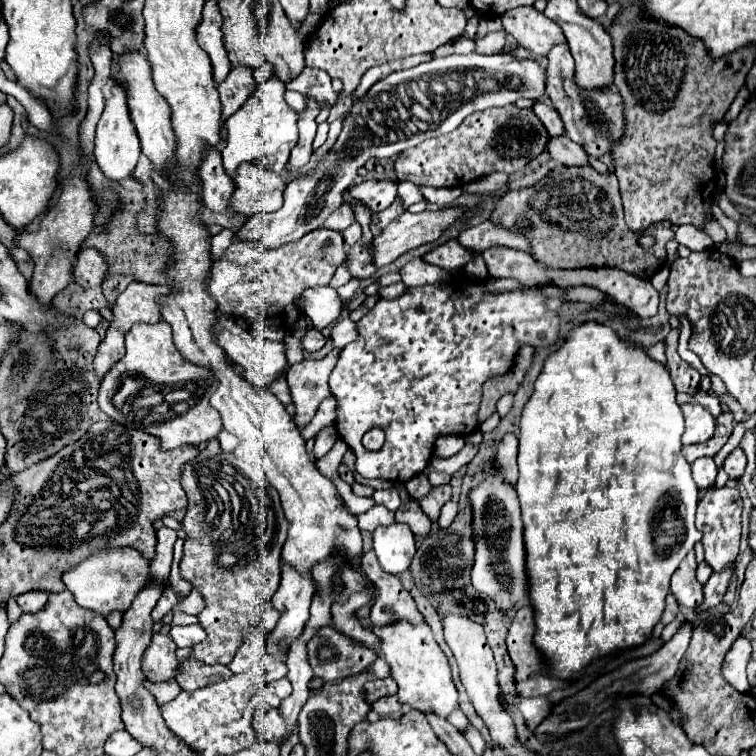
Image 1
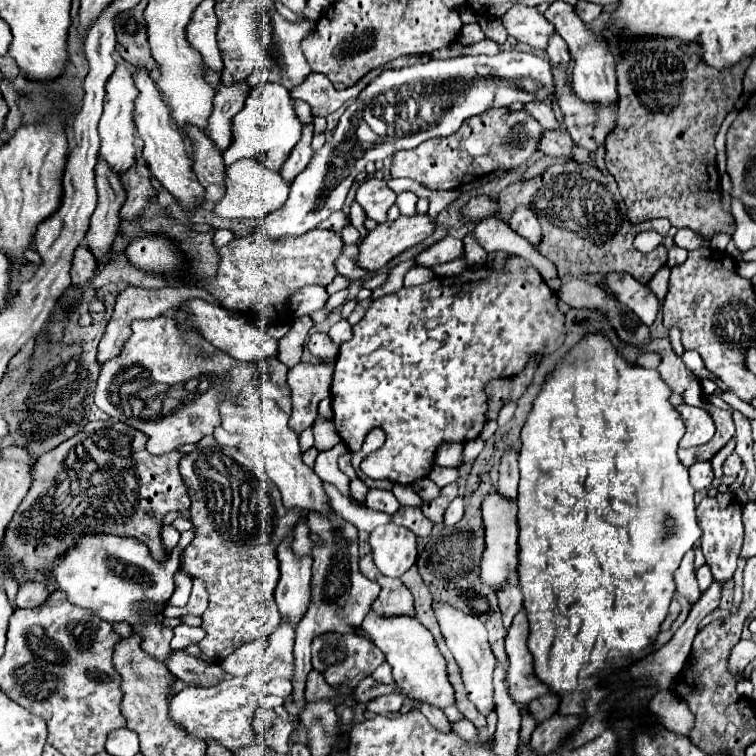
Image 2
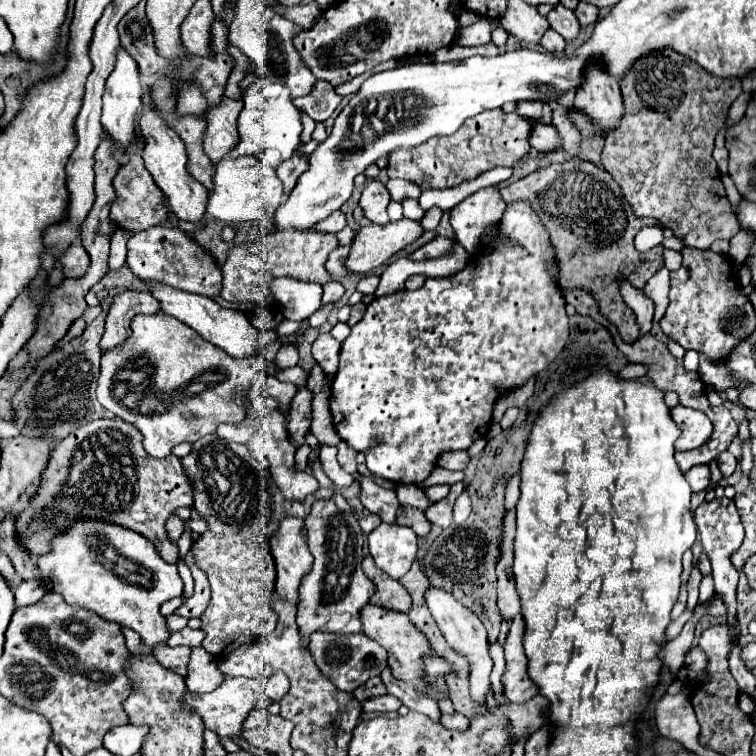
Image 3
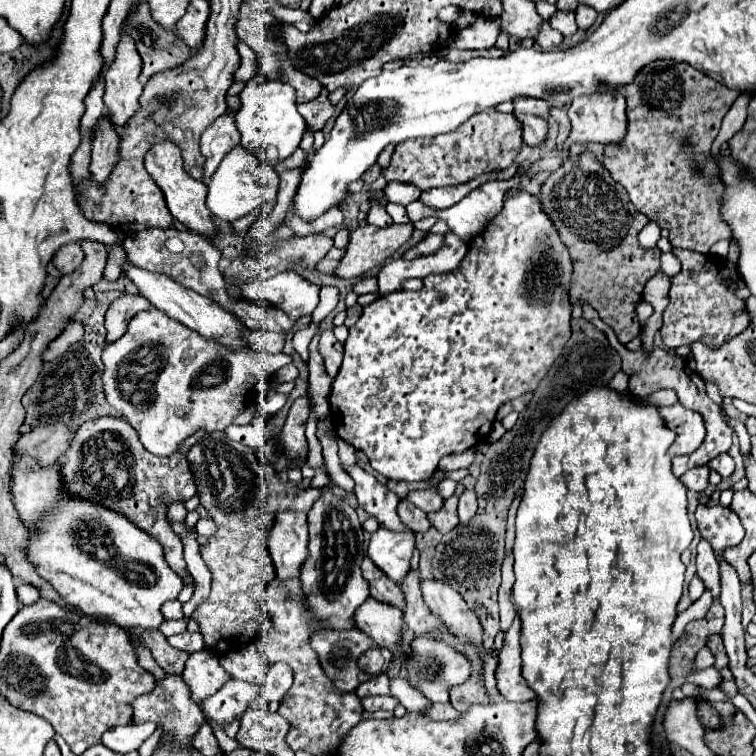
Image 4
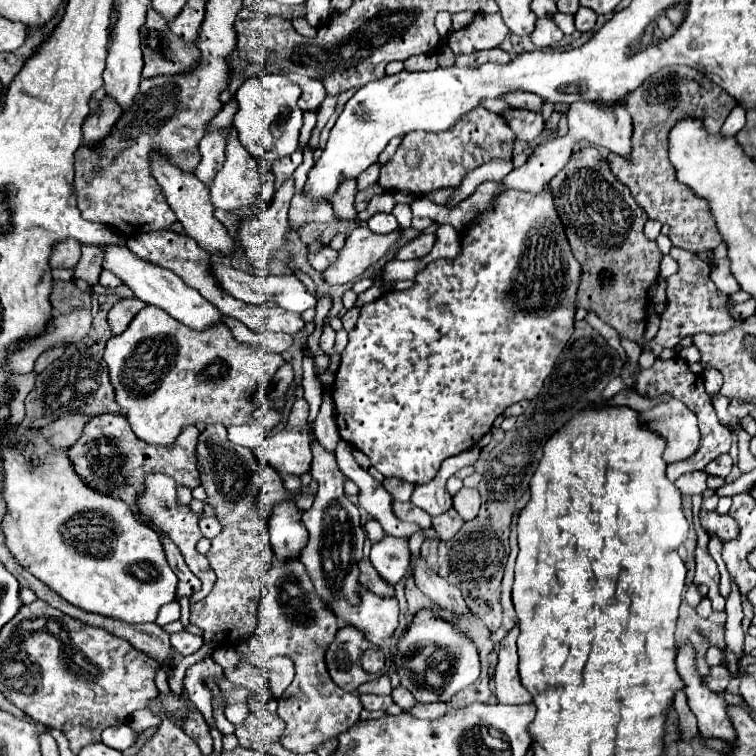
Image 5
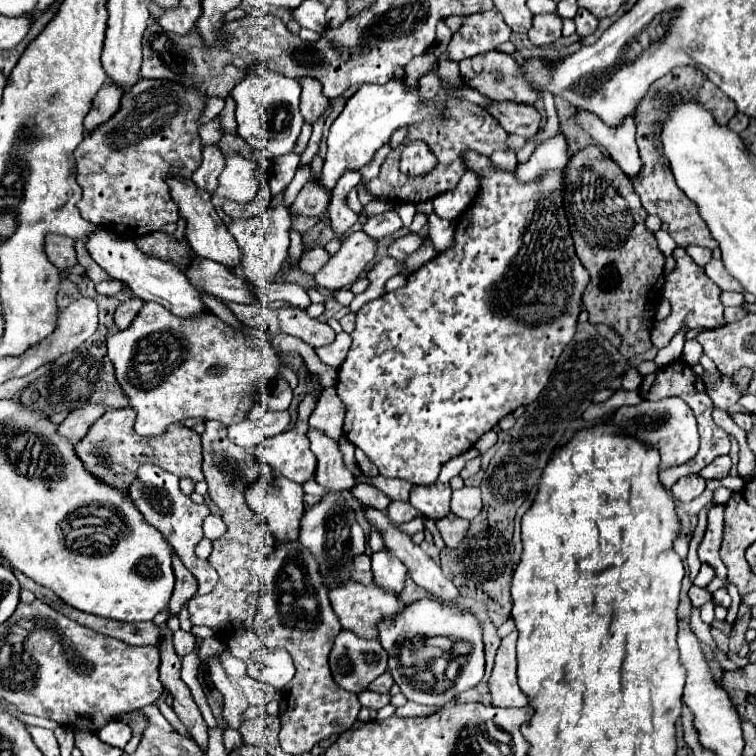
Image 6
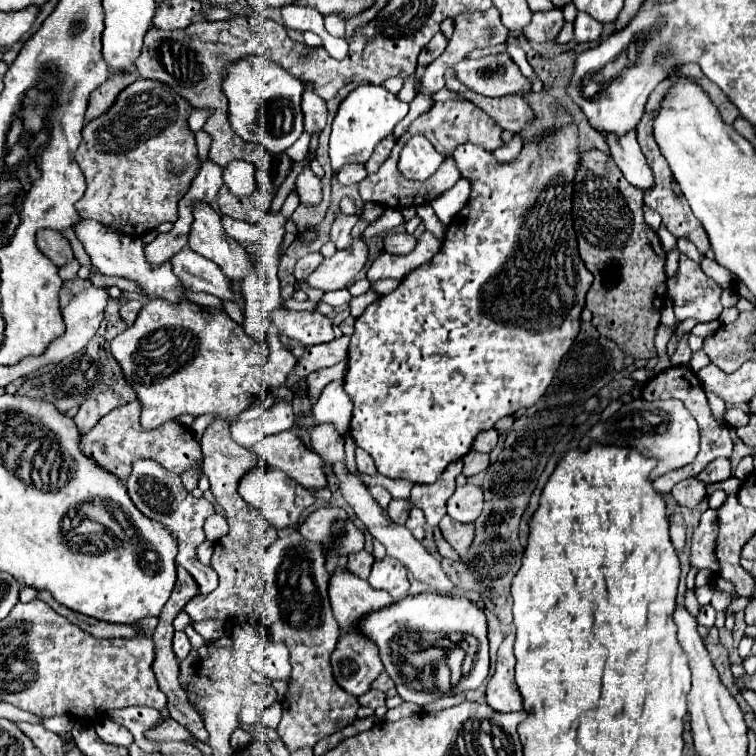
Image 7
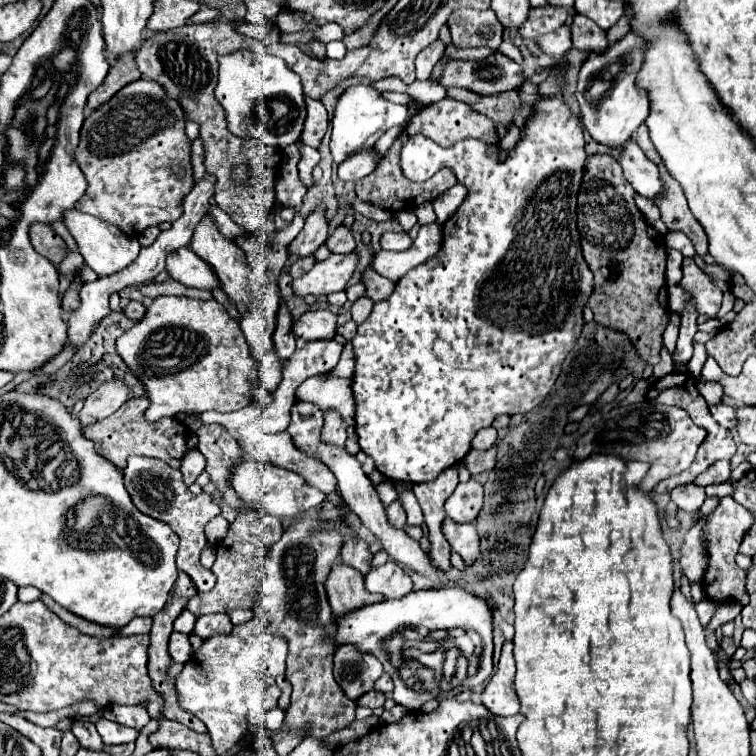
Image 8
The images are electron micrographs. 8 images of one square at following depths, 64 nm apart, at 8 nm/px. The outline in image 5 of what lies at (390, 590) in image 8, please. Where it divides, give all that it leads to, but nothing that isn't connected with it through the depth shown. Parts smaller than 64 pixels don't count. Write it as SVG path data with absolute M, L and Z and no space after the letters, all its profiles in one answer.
M386 536L382 542L372 546L370 562L376 572L386 580L390 586L396 586L408 572L408 540L406 538L390 538Z

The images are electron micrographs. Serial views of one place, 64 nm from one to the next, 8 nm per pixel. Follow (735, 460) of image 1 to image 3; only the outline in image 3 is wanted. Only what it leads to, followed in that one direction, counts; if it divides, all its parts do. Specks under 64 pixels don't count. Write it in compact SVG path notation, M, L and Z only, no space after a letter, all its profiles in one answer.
M726 450L726 452L722 452L722 456L718 456L718 468L720 468L720 472L724 474L724 478L728 478L734 470L736 470L736 458Z

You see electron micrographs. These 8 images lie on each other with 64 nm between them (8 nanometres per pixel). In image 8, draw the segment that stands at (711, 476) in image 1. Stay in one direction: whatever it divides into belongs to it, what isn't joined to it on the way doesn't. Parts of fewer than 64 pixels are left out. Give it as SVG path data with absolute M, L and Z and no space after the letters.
M686 484L686 486L674 488L670 492L670 498L672 498L672 502L680 510L684 510L684 512L696 512L702 506L702 502L706 500L706 494L696 484Z

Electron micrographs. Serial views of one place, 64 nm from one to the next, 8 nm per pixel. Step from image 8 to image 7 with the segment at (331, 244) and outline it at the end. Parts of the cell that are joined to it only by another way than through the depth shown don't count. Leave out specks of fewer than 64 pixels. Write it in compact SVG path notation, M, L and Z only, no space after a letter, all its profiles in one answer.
M338 214L336 216L336 222L332 224L332 232L330 232L330 240L334 242L336 250L344 250L344 248L350 248L352 244L352 226L356 224L356 216L344 216L344 214Z

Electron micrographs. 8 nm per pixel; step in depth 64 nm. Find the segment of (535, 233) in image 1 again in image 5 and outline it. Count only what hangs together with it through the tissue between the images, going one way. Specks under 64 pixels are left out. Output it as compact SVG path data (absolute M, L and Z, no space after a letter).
M594 146L582 148L580 152L572 154L570 162L562 168L562 172L558 172L558 176L552 178L552 182L548 186L554 192L554 202L556 202L558 214L562 216L562 224L566 226L566 236L570 240L572 252L584 268L576 306L584 308L588 312L594 312L600 320L604 320L606 324L616 328L620 338L628 338L628 340L634 340L640 346L644 346L646 308L648 308L648 304L652 304L650 288L658 282L660 260L662 260L662 252L660 252L658 244L654 240L648 240L642 232L644 224L648 220L646 212L632 198L630 190L622 182L616 180L606 158L602 158L602 154Z

